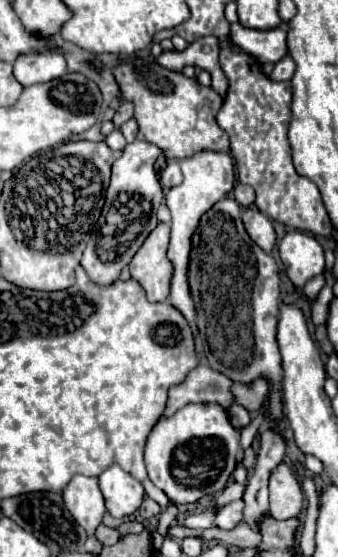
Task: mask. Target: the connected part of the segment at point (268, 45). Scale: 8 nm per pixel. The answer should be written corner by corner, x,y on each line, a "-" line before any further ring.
236,22
232,23
230,39
234,45
238,45
242,51
254,55
262,63
276,63
284,55
288,55
286,33
282,29
256,31
256,29
246,29

